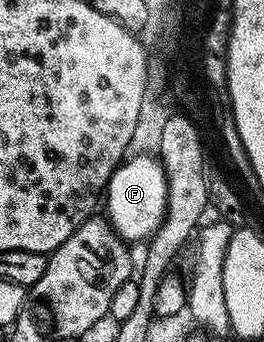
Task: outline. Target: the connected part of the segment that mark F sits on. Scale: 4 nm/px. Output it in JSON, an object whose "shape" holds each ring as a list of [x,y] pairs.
{"shape":[[[155,155],[134,156],[125,159],[110,178],[106,189],[106,216],[125,241],[144,242],[153,236],[164,220],[164,211],[168,205],[168,179],[164,173],[164,165]]]}

